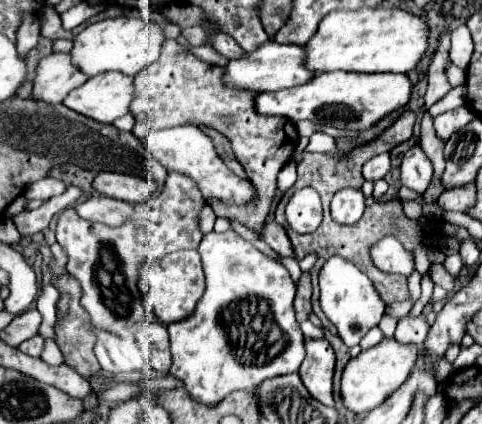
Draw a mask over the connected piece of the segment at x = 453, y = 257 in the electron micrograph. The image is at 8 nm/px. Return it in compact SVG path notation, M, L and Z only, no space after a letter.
M450 254L450 256L446 256L446 260L444 260L444 266L446 266L446 270L450 272L450 274L454 274L454 276L458 276L458 272L462 270L462 258L458 256L458 254Z

